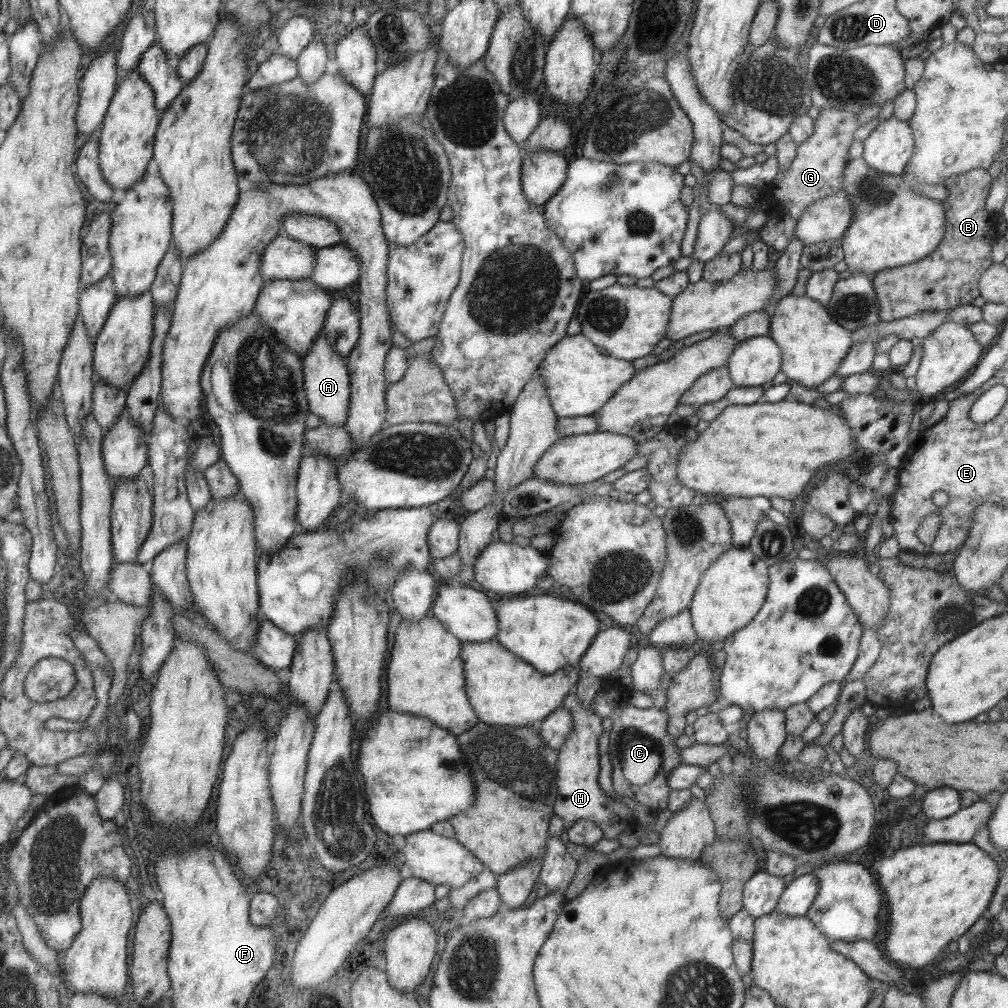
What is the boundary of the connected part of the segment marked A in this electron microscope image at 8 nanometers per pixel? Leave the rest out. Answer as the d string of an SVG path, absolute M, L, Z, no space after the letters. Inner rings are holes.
M324 332L311 344L308 354L302 357L305 391L308 399L309 412L324 418L324 424L342 427L347 419L350 404L351 374L347 358L340 356Z

